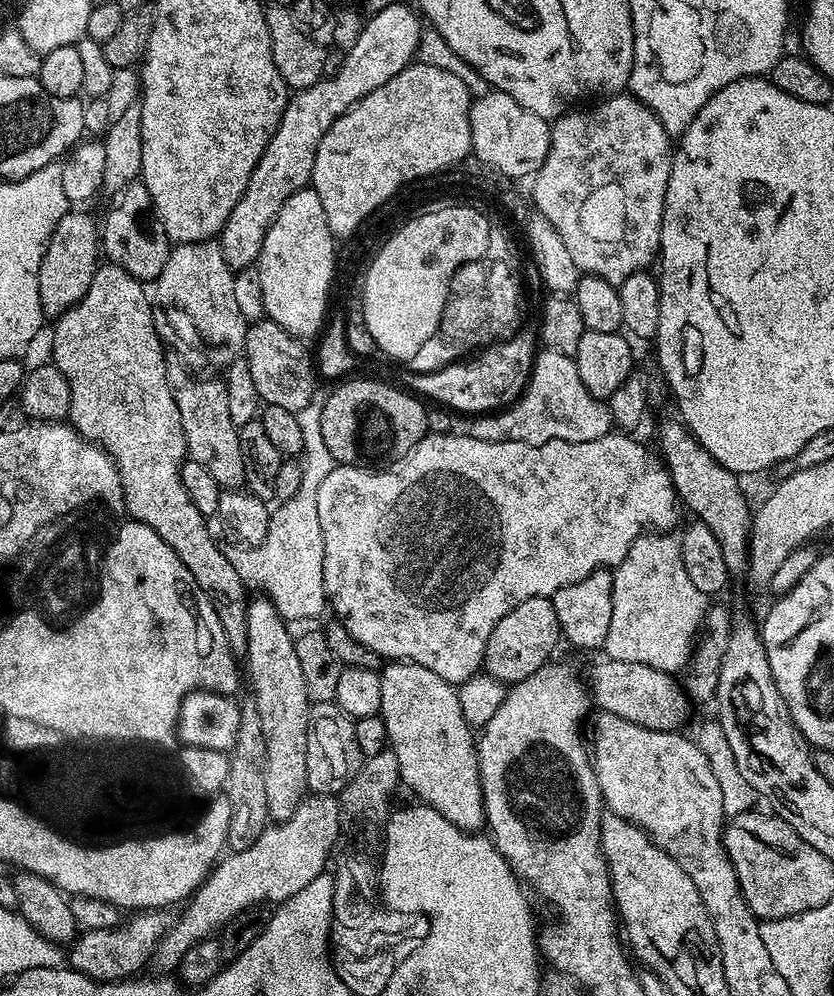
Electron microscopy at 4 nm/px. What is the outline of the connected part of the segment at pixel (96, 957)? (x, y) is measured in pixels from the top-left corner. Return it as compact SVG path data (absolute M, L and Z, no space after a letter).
M140 910L123 921L120 927L110 930L90 930L81 931L76 939L72 941L66 952L67 967L73 968L75 972L86 974L91 980L127 980L135 977L136 972L144 963L151 961L156 955L156 948L160 944L161 938L165 936L172 926L173 913L168 910Z

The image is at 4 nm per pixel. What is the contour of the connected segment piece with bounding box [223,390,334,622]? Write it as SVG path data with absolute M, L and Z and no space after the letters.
M316 391L310 406L296 413L298 426L302 426L302 482L294 495L279 501L271 509L270 526L266 538L253 548L241 548L231 542L223 545L230 566L238 570L238 578L249 588L257 588L259 595L278 610L285 622L312 620L326 612L326 597L322 582L322 526L318 523L318 486L334 467L330 450L322 439L322 410L326 396Z

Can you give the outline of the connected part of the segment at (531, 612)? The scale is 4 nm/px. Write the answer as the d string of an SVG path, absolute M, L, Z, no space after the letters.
M547 596L530 598L514 606L514 610L510 610L510 614L506 614L506 618L502 618L498 626L494 626L486 642L483 667L487 675L505 685L514 685L520 680L530 678L530 674L549 663L553 659L552 651L555 650L556 643L561 643L561 640L558 614L554 614L551 599Z

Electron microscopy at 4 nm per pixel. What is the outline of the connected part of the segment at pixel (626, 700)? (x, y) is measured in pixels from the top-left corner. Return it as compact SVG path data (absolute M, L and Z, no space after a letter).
M610 659L594 665L586 675L591 699L601 711L617 714L644 729L659 732L677 731L688 714L689 697L681 683L679 686L675 680L677 679L671 673L656 671L653 667L643 666L638 662Z

